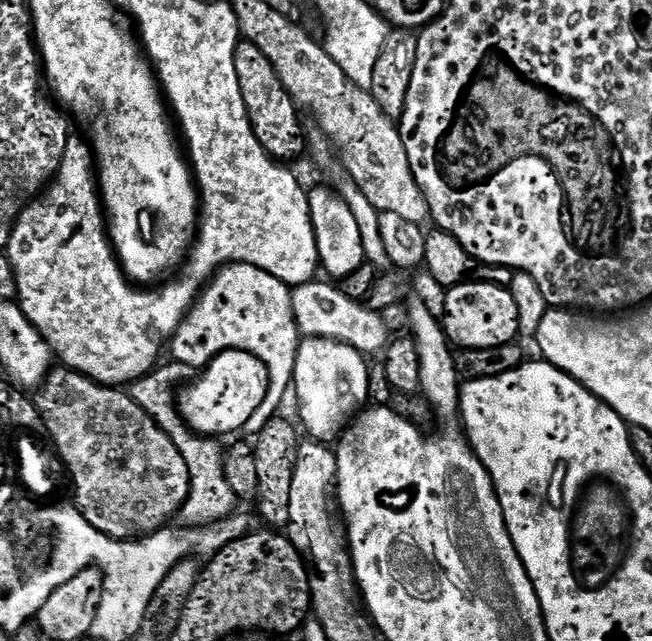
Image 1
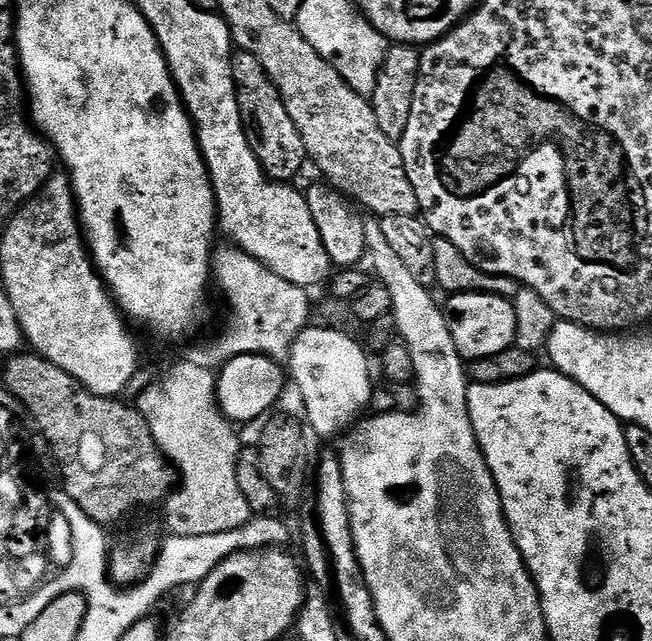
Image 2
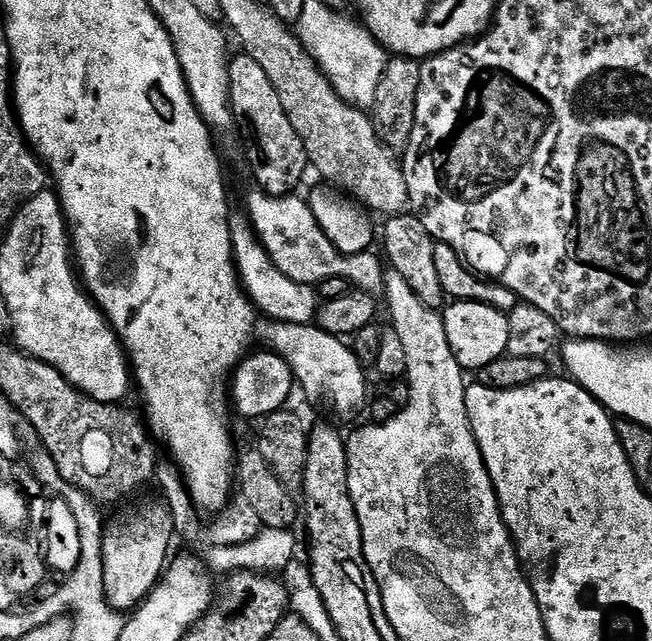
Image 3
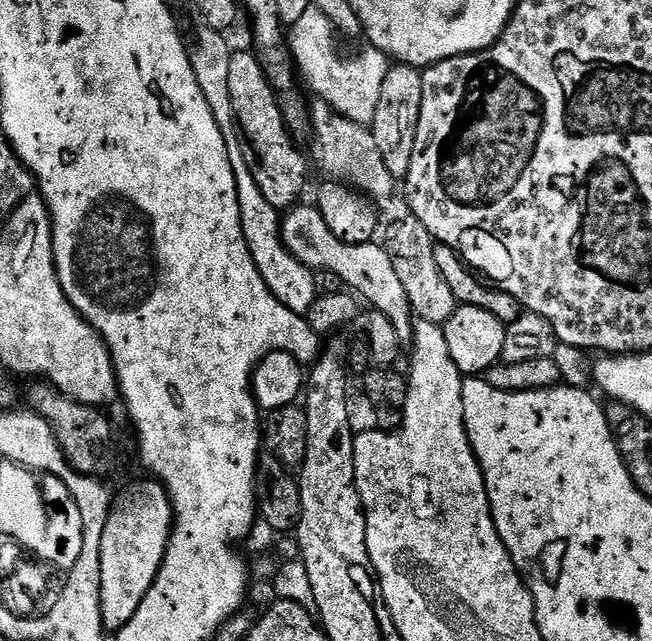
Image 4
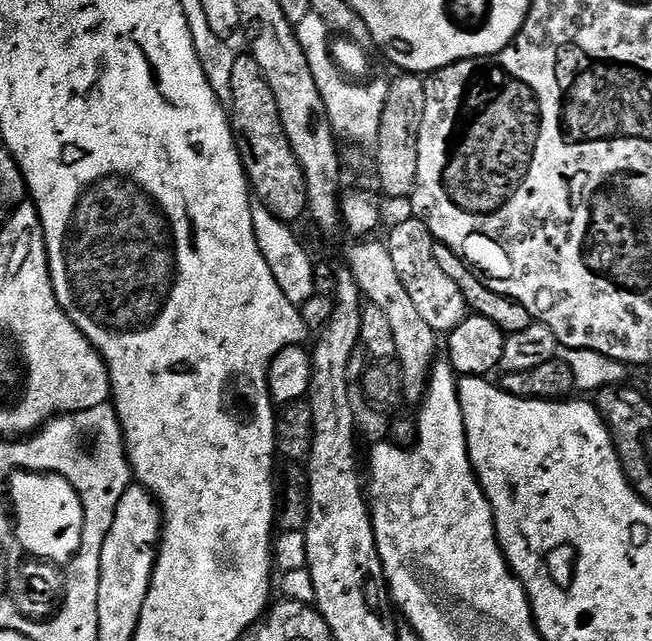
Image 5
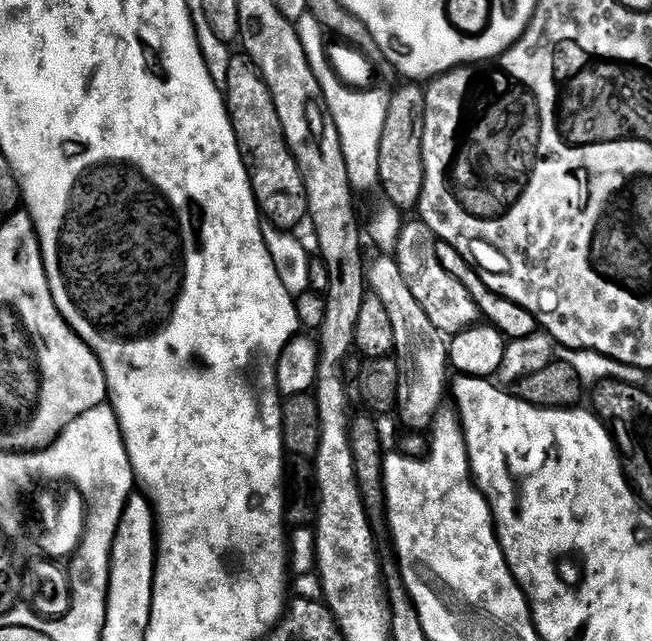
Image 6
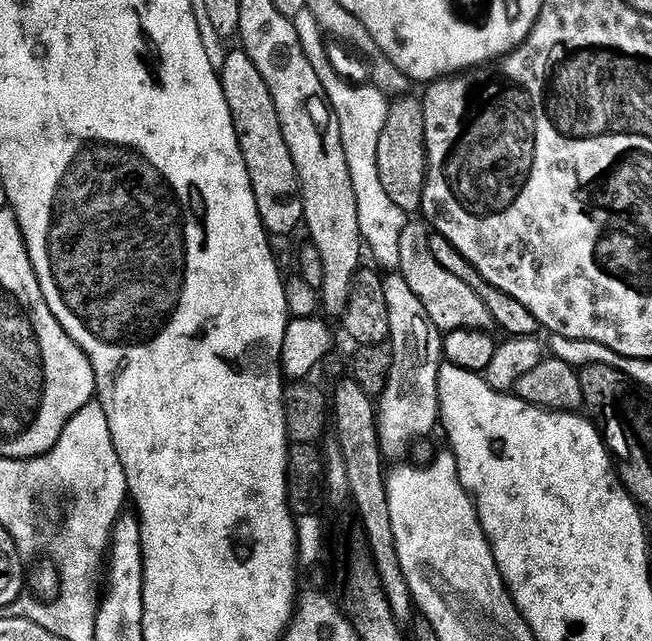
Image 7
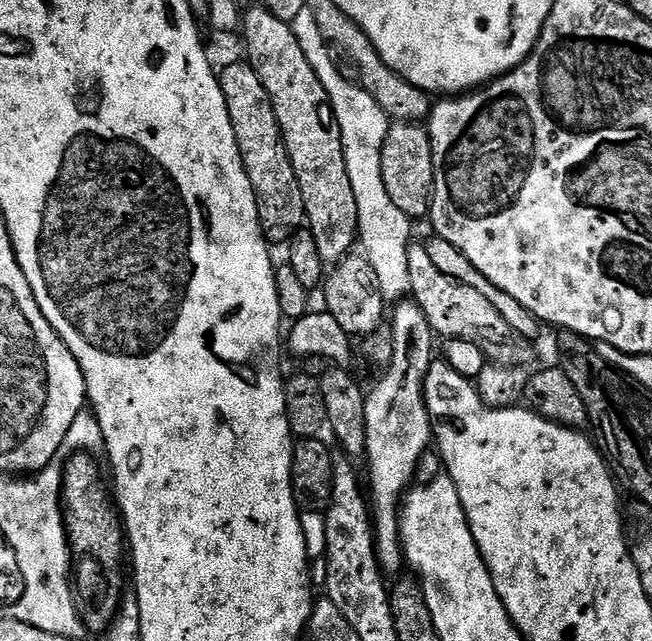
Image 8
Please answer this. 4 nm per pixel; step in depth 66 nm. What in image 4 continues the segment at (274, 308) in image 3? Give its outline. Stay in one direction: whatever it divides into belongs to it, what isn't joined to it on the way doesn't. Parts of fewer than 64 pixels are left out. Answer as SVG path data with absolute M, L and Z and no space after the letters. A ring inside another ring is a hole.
M201 25L198 30L196 42L195 44L193 42L189 53L191 66L206 96L206 102L211 106L215 121L218 122L218 128L224 135L228 156L232 159L233 170L236 171L238 206L248 249L272 295L279 298L290 310L306 314L318 295L314 286L313 269L304 265L284 244L281 213L274 206L270 206L266 198L262 198L262 190L258 190L258 182L254 182L250 170L244 166L242 150L236 137L236 123L233 122L233 106L230 105L229 74L232 46L229 46L226 40L228 38L223 33L213 28Z

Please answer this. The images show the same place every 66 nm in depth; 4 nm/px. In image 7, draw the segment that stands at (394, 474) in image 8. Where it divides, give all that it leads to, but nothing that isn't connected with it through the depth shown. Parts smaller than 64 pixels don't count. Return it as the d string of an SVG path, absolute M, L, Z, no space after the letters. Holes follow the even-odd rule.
M389 275L384 280L386 306L390 314L390 349L392 353L392 373L388 377L388 388L378 400L378 427L380 448L383 459L400 460L412 444L423 436L437 431L440 424L440 395L438 378L444 354L442 333L428 320L422 302L410 290L404 277Z

